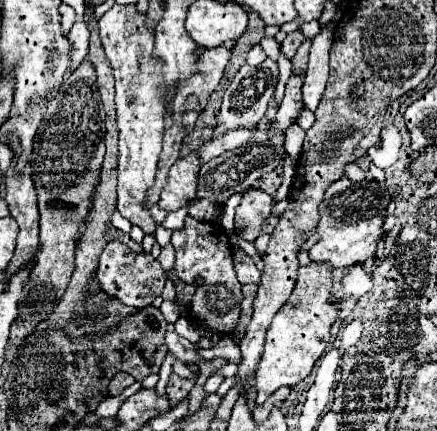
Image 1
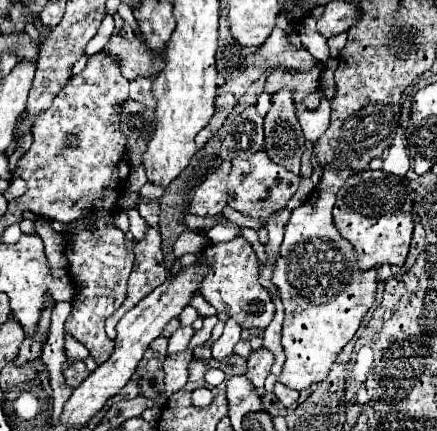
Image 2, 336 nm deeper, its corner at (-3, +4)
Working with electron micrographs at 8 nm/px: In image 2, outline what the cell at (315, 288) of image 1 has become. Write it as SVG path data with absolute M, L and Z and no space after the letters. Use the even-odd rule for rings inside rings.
M324 170L320 184L302 206L292 210L284 226L284 242L272 280L286 310L282 326L286 362L278 376L278 382L286 388L306 390L310 384L324 380L338 352L352 340L360 320L374 302L376 270L360 270L356 266L354 248L334 230L332 222L336 192L350 174L350 170Z

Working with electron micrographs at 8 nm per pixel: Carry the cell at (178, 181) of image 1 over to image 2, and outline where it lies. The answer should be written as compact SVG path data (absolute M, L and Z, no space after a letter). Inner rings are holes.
M222 162L212 174L208 174L194 190L188 204L190 214L214 216L226 206L226 174L230 172L230 162Z

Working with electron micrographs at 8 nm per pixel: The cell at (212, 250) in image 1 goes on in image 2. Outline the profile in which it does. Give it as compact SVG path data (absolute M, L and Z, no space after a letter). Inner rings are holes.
M242 236L230 242L206 246L198 262L208 268L198 288L198 294L202 294L206 302L210 302L218 312L228 314L228 318L236 320L242 328L266 328L270 324L276 308L266 288L262 288L258 282L258 258Z

